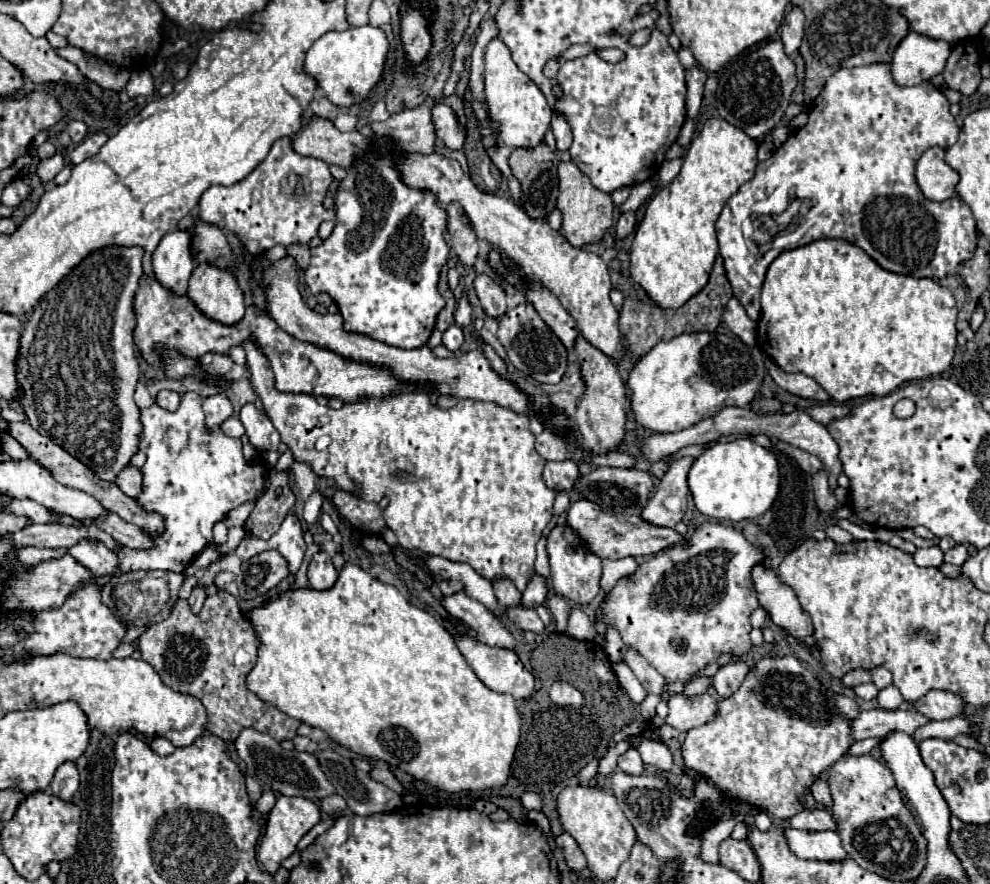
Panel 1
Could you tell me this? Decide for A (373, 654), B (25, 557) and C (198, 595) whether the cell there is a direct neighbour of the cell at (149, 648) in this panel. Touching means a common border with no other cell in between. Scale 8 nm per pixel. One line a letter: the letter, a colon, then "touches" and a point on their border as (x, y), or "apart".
A: touches (253, 668)
B: apart
C: touches (192, 610)

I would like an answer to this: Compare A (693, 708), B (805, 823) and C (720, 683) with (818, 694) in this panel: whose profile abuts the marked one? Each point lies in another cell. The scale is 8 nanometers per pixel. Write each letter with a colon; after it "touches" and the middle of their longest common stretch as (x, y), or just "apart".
A: touches (706, 722)
B: touches (794, 814)
C: touches (738, 688)

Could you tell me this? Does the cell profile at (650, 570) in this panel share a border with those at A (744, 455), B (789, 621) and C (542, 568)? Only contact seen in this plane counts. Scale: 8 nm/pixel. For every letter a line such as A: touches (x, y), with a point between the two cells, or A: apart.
A: touches (716, 520)
B: touches (753, 583)
C: apart

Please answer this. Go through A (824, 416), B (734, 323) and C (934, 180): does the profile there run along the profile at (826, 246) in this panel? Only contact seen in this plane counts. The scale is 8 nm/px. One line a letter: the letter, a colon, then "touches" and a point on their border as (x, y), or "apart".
A: touches (839, 403)
B: touches (755, 334)
C: apart

